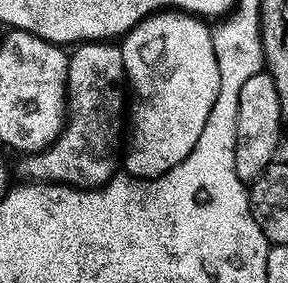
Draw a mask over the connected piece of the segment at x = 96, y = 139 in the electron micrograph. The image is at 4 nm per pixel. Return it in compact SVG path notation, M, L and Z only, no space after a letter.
M85 41L71 50L68 59L68 104L64 130L48 149L30 153L23 158L20 169L25 178L36 183L59 183L78 189L98 189L111 177L117 176L118 162L122 157L120 128L126 125L126 78L120 45L108 41Z

